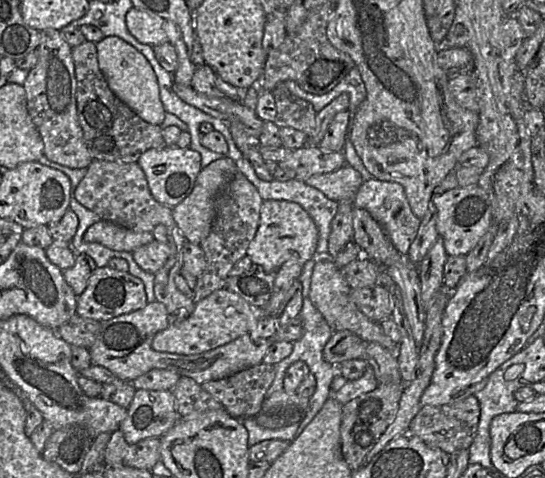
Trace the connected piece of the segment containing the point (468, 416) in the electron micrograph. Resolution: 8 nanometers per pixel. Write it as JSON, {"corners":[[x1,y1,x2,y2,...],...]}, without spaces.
{"corners":[[473,395,443,406,424,406,411,421,409,430,428,446,451,455,470,447,478,430,480,412,480,403]]}

